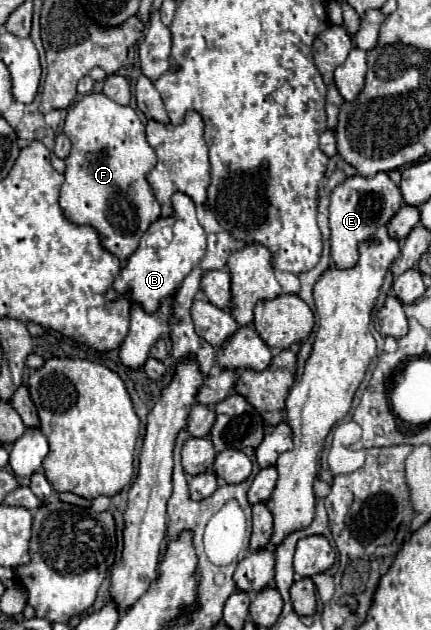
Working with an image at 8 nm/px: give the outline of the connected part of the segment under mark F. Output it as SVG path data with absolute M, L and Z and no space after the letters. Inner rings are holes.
M88 93L68 109L64 133L72 141L72 153L66 157L66 181L60 191L60 207L68 221L76 225L90 225L98 231L104 249L116 255L122 263L138 249L146 229L160 217L160 203L156 201L146 173L156 165L156 153L144 135L144 123L132 107L124 107L108 99L104 93Z

